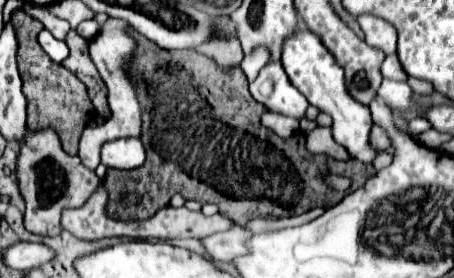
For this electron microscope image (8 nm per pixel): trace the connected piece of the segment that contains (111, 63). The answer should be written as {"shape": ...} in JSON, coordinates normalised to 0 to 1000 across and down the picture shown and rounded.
{"shape":[[[240,65],[231,79],[231,101],[222,101],[218,129],[209,129],[196,151],[196,187],[200,187],[200,216],[214,237],[231,309],[236,309],[236,367],[244,388],[244,424],[218,453],[218,460],[200,460],[187,468],[178,489],[183,504],[258,504],[258,496],[275,496],[275,489],[306,489],[311,482],[311,381],[302,367],[297,345],[297,317],[284,295],[280,266],[271,259],[271,230],[293,201],[297,187],[297,144],[280,122],[280,79],[271,72],[253,72]]]}

